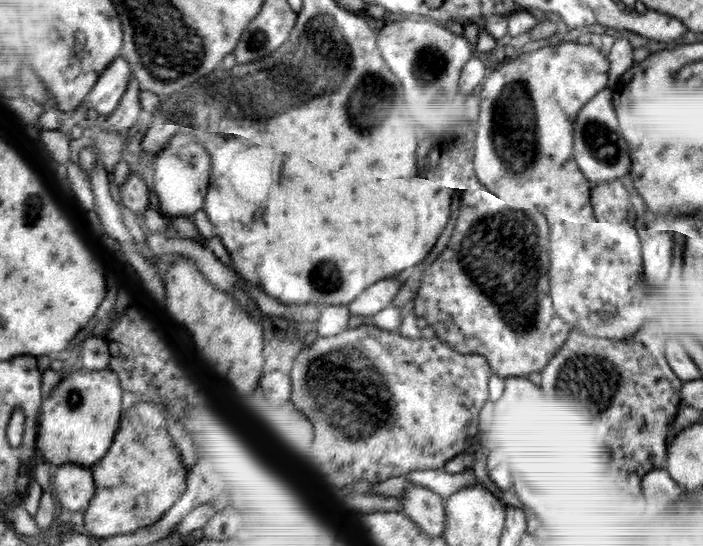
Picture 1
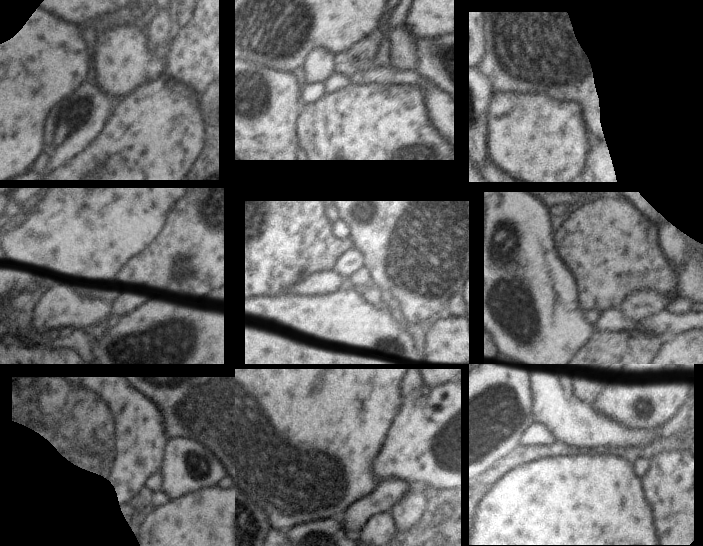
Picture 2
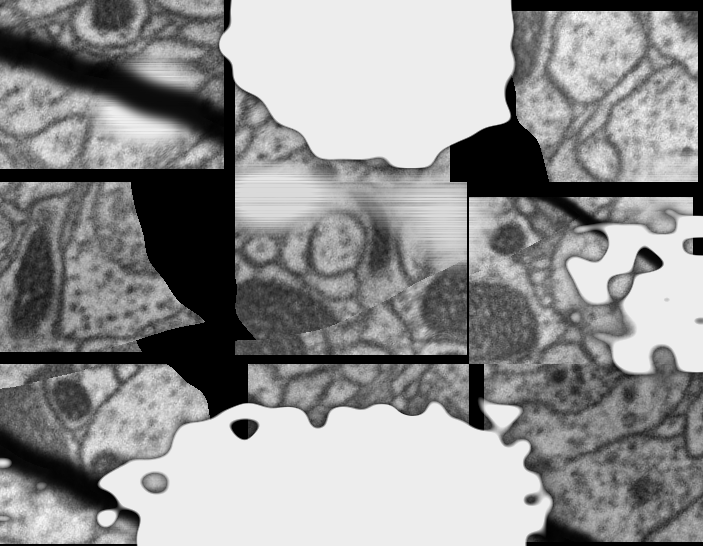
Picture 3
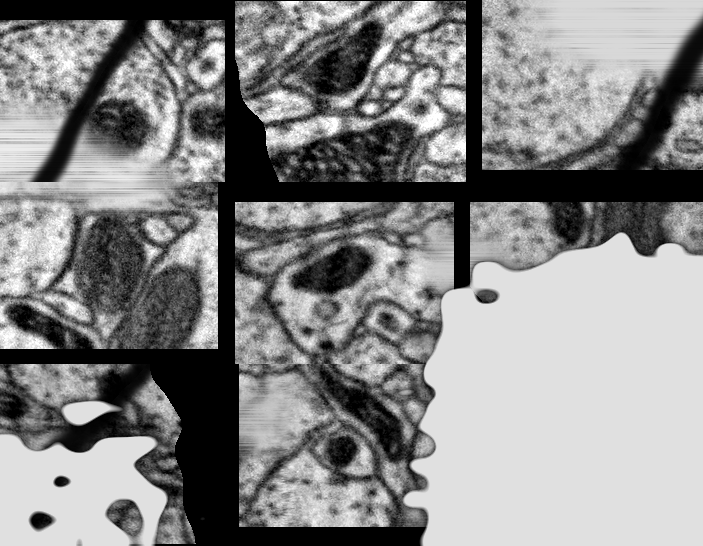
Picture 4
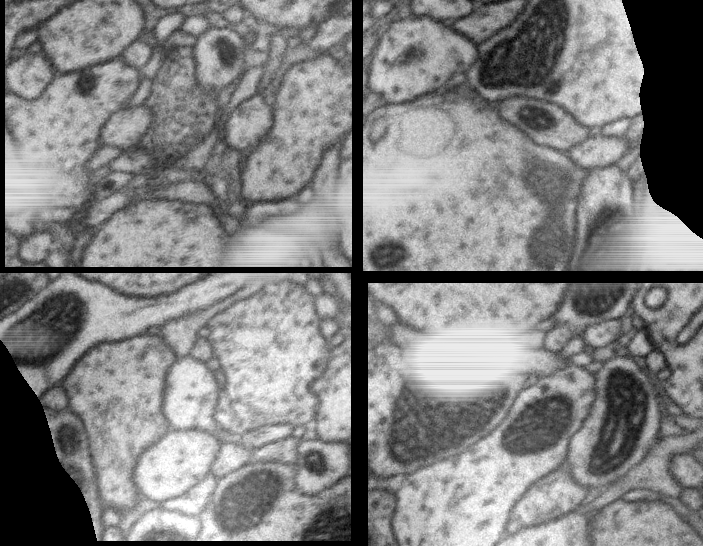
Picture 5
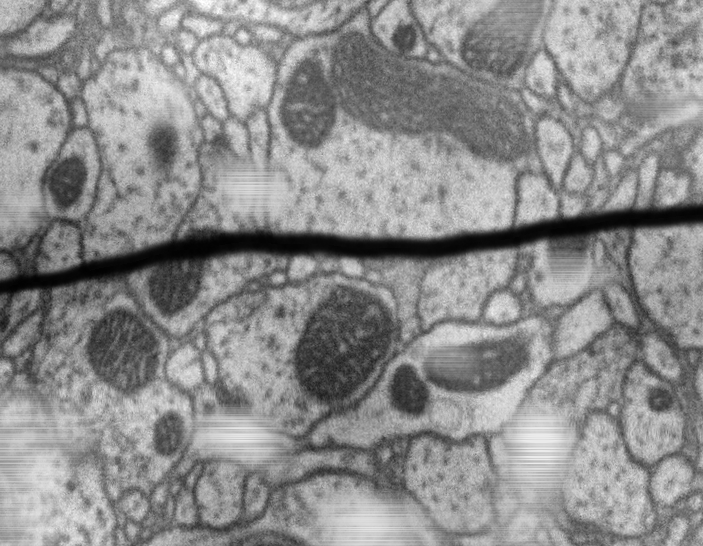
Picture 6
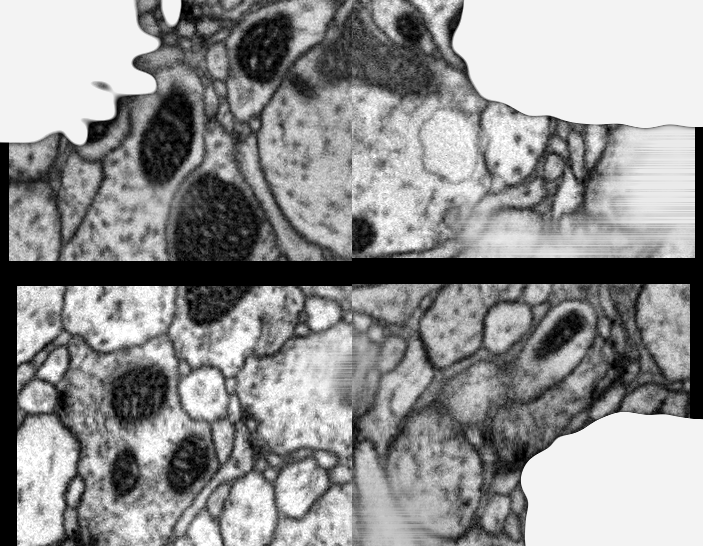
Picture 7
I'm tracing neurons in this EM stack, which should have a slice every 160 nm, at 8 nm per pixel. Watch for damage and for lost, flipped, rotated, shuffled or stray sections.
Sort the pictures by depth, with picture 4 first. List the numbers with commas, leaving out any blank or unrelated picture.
4, 3, 2, 6, 1, 7, 5

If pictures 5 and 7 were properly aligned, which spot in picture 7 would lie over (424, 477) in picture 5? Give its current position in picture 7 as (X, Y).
(165, 306)

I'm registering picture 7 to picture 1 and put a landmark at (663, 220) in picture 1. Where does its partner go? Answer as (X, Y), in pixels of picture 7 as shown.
(23, 209)

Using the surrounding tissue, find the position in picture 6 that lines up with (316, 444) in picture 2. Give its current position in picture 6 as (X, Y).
(476, 160)

